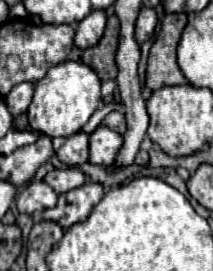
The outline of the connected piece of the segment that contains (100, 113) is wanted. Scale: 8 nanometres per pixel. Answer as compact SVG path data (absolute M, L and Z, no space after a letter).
M112 102L110 104L105 105L102 109L97 109L93 115L90 117L88 122L82 128L82 131L91 134L96 127L102 122L104 117L110 113L110 111L120 110L122 105L120 103Z

